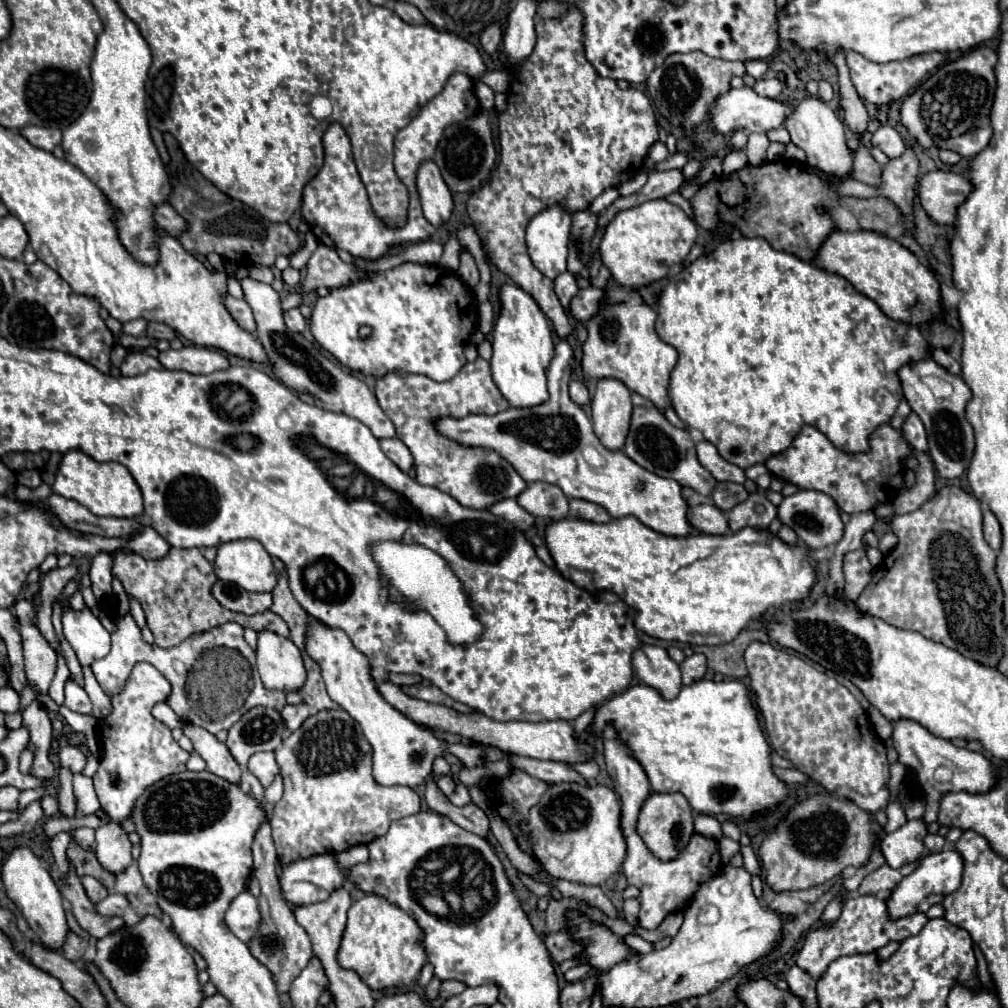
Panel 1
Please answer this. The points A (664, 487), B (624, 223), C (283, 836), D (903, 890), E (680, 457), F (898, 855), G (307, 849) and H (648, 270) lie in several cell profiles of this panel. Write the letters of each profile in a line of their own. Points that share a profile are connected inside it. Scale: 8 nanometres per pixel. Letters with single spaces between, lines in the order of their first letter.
A
B H
C G
D
E
F

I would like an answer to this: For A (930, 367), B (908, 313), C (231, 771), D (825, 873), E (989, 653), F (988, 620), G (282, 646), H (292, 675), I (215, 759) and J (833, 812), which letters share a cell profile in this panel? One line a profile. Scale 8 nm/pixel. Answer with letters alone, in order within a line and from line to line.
A
B
C I
D J
E F
G H

